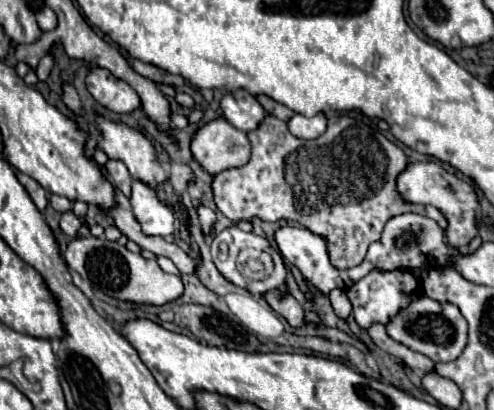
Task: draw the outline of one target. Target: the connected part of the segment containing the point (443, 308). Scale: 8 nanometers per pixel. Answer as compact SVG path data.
M418 297L414 299L408 307L400 309L398 315L394 319L390 319L390 323L386 325L388 335L410 347L412 351L418 351L426 357L430 357L434 363L438 361L452 361L456 359L466 345L466 333L468 333L468 325L460 313L460 309L456 309L456 305L452 303L438 303L430 297Z

